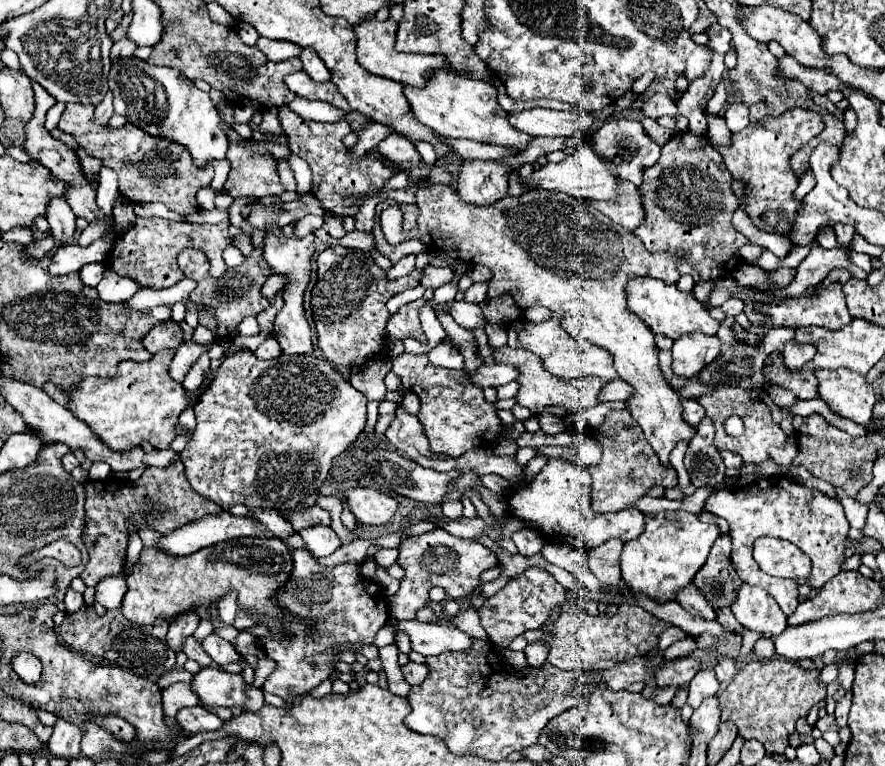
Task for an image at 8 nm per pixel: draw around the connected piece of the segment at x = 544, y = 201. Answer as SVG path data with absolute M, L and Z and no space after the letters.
M437 184L435 188L423 188L419 186L417 192L417 206L421 210L421 238L429 250L447 250L457 248L459 258L473 262L477 258L477 264L483 264L491 270L491 288L489 298L499 298L503 294L511 294L515 298L515 304L523 310L531 306L545 306L553 310L561 326L575 338L589 340L599 348L609 350L609 354L615 360L615 368L619 376L633 386L635 396L629 400L629 412L633 420L643 428L643 434L647 442L657 452L663 466L669 468L669 454L671 450L681 442L689 442L697 428L683 422L683 408L681 408L681 396L677 390L673 390L661 368L659 368L659 348L655 344L655 334L647 330L647 324L641 322L641 318L635 318L627 310L627 298L625 288L629 278L639 276L653 276L653 278L665 278L671 284L679 280L679 262L683 260L677 254L661 252L651 254L639 238L635 238L633 232L623 230L623 226L611 222L607 216L599 214L587 200L571 198L569 194L555 194L555 190L529 190L523 196L505 196L493 206L473 206L463 202L457 192L449 186Z

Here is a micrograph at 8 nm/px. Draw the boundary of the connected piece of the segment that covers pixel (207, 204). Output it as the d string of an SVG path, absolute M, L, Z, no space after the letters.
M211 186L201 188L201 190L197 192L197 204L199 204L199 208L201 208L201 210L213 210L213 208L215 208L213 200L215 200L217 194L219 194L219 192L213 190Z

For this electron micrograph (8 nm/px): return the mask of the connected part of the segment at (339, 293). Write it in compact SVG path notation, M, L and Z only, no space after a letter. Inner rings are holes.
M343 246L325 248L317 256L317 284L311 290L315 336L323 358L335 368L341 368L339 372L345 374L345 378L361 372L371 360L385 358L389 348L385 326L391 316L385 304L397 292L403 292L409 286L419 286L421 278L423 270L415 268L403 278L389 280L387 272L379 268L369 254Z

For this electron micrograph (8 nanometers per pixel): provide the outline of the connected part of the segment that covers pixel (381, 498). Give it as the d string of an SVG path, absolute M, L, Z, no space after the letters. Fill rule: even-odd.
M353 488L345 494L345 498L355 518L367 526L389 524L399 508L393 496L373 488Z

